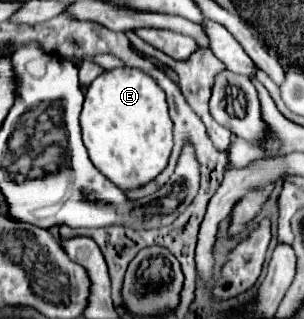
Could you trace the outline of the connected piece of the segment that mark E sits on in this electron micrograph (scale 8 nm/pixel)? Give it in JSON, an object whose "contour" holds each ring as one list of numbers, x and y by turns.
{"contour":[[122,66,102,72,88,86,80,124,90,160,122,190,150,182,168,164,172,152,172,120,168,116,166,96,142,70]]}

